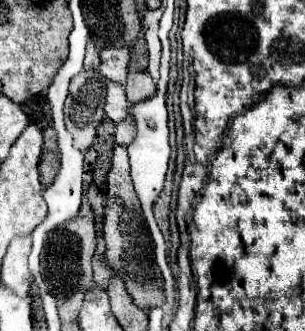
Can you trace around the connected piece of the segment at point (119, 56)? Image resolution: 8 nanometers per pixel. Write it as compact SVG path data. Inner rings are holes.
M109 47L109 49L101 51L101 73L109 81L125 85L127 65L129 65L129 49L127 47Z

